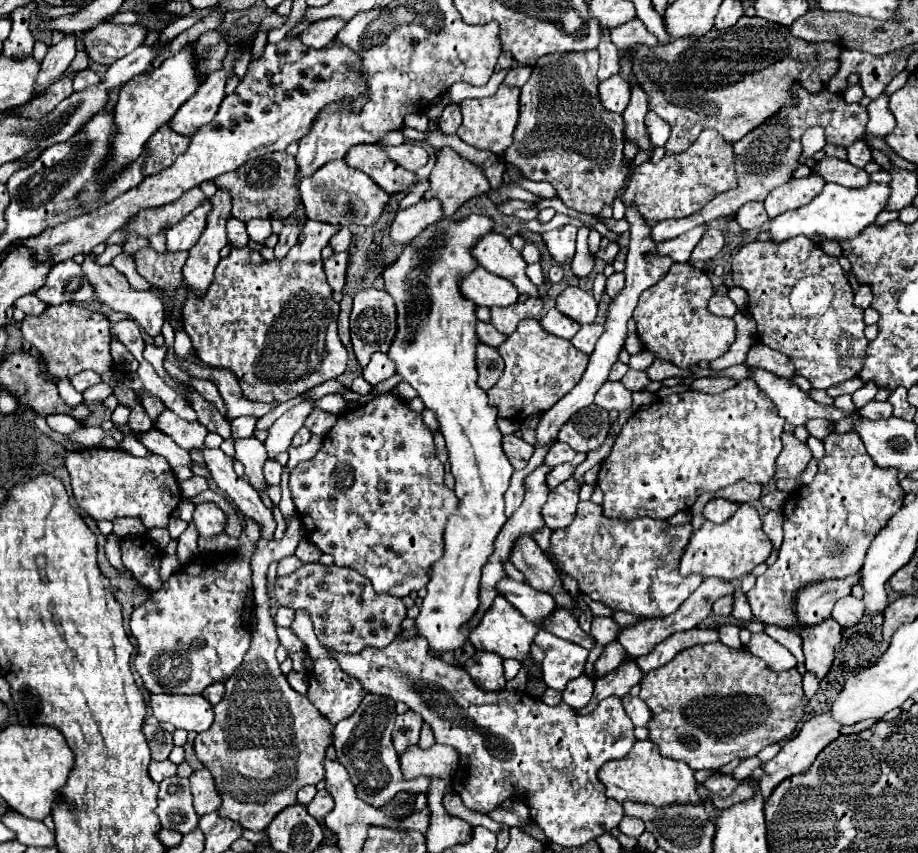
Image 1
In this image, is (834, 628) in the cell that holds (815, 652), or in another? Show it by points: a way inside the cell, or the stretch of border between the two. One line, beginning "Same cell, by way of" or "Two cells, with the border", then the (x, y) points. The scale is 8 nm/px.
Same cell, by way of (822, 637)

